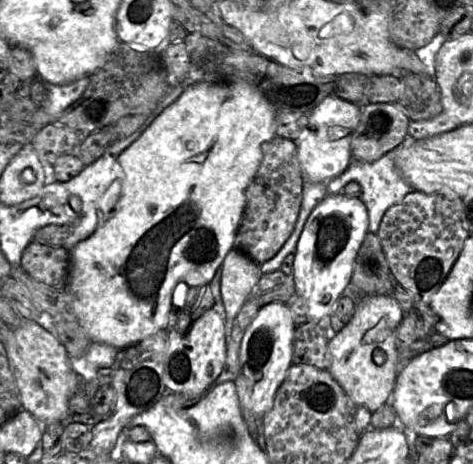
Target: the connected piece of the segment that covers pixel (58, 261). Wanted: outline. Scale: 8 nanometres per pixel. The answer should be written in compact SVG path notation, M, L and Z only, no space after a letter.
M31 241L24 249L20 267L31 278L54 289L65 289L63 277L70 252L61 246Z

